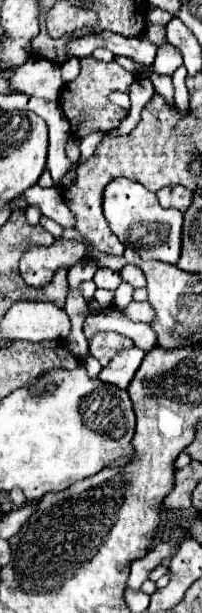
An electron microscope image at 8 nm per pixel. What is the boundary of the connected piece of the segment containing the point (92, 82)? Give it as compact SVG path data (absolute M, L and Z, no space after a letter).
M83 58L81 60L81 72L73 82L67 82L63 86L63 92L59 96L59 104L71 124L71 134L75 138L89 136L91 132L107 132L119 126L123 118L127 118L128 110L109 102L109 94L113 90L129 92L129 86L135 82L135 76L121 68L115 60L113 62L99 62L95 58Z

